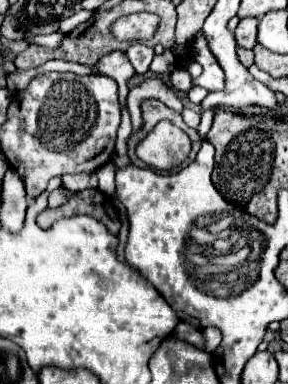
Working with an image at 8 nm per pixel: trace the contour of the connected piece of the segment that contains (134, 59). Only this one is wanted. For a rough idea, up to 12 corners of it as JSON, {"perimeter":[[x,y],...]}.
{"perimeter":[[131,43],[129,57],[135,75],[147,73],[155,57],[151,47]]}

